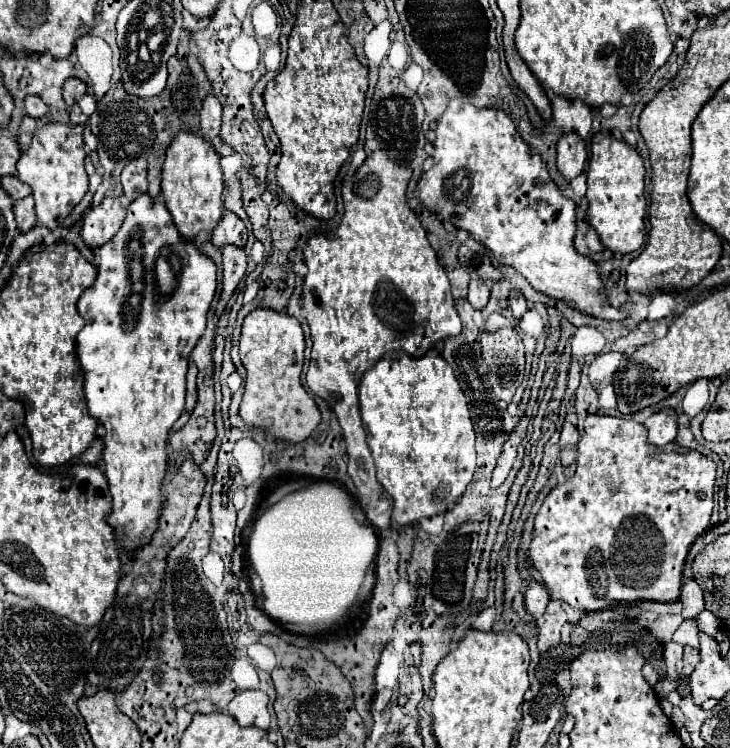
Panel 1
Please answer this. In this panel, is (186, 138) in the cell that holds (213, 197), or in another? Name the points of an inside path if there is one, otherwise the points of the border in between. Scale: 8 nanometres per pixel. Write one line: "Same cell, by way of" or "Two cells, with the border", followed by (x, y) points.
Same cell, by way of (213, 174)

